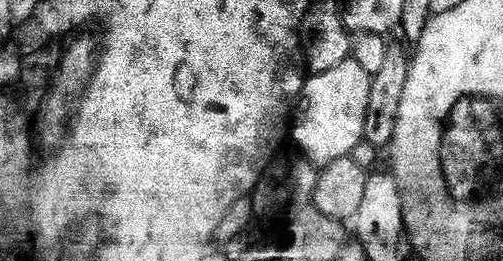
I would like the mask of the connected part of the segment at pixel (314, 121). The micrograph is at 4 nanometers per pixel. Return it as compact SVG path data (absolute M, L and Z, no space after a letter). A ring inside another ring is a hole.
M353 57L333 64L333 68L325 68L325 72L311 72L304 77L295 119L293 114L289 122L289 134L291 130L292 140L307 153L306 161L321 167L329 160L337 160L337 156L351 154L354 146L360 145L370 83L371 75Z

